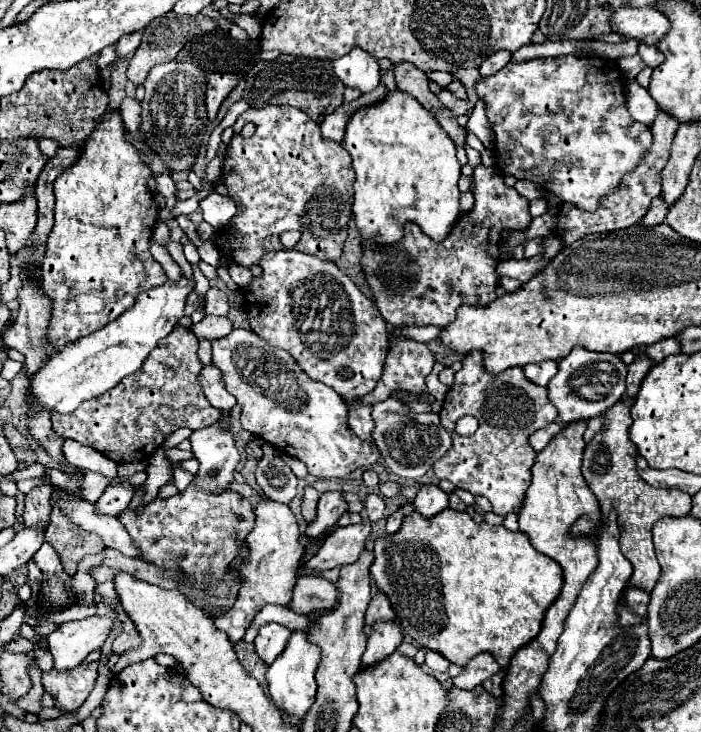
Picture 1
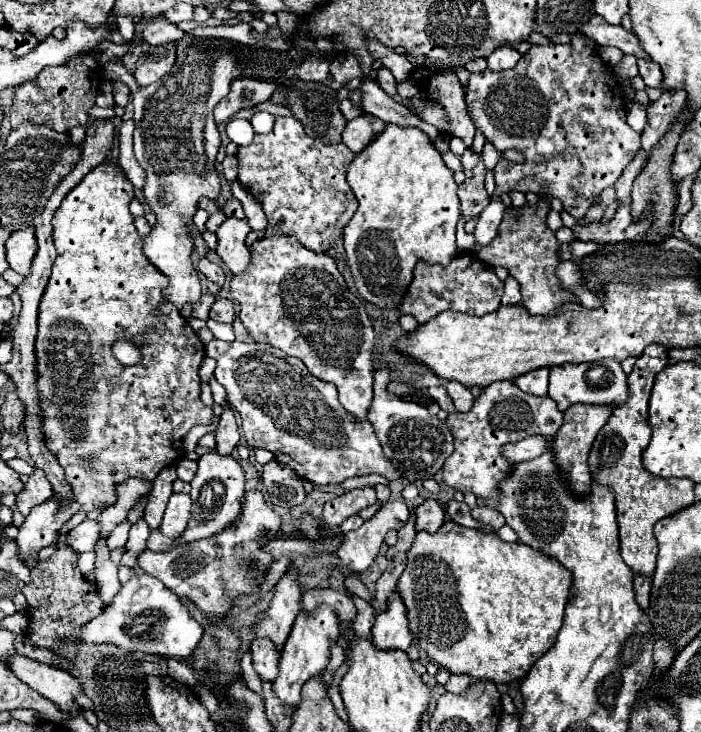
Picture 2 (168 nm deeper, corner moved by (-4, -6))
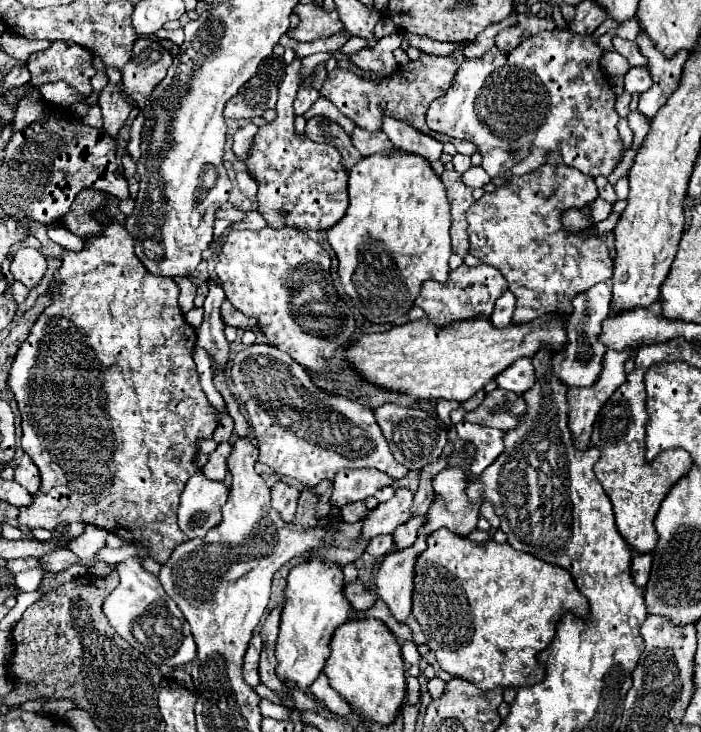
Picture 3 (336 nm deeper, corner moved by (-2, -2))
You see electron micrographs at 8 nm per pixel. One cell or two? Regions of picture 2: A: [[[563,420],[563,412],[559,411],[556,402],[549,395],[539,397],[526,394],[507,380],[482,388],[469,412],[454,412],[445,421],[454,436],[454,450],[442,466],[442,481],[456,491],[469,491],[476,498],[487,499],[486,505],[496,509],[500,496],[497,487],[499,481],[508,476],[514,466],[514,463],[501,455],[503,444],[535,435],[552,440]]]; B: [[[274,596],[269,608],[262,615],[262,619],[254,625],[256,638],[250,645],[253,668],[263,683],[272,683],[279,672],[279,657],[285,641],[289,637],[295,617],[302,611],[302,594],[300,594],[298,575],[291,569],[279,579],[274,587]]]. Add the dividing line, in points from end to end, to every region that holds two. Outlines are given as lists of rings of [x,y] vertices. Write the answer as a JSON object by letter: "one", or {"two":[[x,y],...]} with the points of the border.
{"A":"one","B":{"two":[[257,637],[265,636],[271,641],[274,648],[280,652]]}}

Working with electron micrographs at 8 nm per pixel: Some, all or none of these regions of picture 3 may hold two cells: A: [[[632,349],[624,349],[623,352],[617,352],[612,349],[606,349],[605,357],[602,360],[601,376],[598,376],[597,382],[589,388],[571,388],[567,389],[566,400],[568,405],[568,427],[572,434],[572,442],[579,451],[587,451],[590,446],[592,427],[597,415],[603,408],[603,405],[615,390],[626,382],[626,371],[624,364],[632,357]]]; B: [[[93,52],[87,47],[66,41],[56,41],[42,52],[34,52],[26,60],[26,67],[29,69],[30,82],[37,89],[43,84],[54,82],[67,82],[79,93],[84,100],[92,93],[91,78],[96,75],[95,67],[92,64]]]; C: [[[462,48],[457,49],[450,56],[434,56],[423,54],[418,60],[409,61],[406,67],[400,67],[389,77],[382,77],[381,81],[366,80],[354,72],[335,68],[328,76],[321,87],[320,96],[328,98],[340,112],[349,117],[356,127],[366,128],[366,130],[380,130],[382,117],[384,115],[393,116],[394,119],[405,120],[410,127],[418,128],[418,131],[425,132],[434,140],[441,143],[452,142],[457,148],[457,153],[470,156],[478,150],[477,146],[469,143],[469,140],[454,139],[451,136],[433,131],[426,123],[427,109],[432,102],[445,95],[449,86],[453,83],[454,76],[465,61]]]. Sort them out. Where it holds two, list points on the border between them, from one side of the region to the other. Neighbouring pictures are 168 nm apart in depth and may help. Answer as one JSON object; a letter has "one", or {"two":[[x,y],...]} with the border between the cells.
{"A":"one","B":"one","C":"one"}

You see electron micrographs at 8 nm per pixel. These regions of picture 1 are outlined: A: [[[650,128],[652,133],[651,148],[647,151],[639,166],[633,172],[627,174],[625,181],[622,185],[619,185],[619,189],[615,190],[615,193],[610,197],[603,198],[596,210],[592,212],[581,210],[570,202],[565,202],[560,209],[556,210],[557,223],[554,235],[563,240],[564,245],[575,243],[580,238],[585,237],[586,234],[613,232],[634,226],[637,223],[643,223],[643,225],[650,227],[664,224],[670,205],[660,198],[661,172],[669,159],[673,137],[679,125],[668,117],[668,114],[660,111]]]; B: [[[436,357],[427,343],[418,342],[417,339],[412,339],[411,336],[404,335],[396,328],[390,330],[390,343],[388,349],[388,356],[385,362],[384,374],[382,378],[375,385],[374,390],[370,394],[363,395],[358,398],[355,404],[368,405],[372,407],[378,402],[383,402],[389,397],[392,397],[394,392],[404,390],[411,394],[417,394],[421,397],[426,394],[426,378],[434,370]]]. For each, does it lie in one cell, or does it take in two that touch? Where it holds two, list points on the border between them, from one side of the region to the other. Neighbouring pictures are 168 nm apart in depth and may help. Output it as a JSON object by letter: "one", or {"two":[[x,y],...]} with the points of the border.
{"A":{"two":[[659,197],[655,197],[650,202],[639,220],[640,222]]},"B":"one"}

